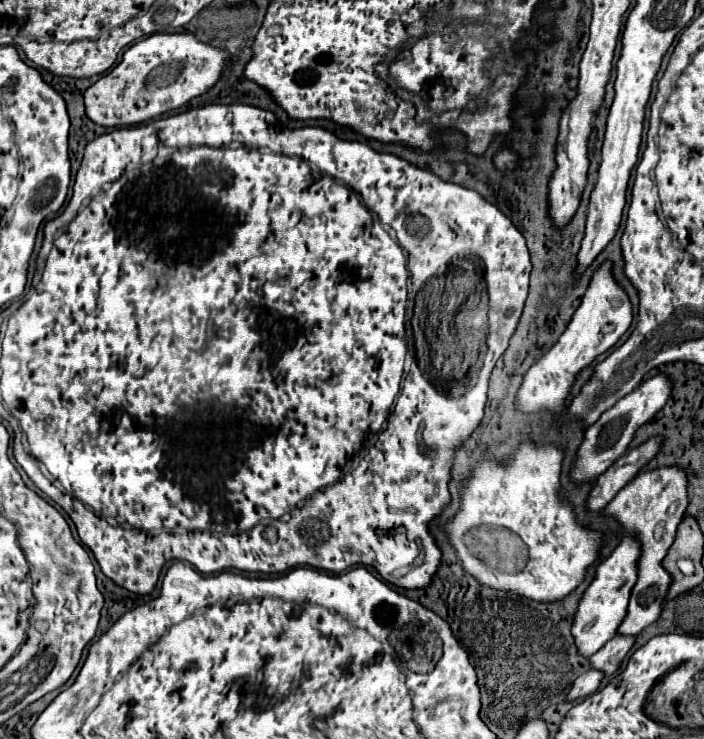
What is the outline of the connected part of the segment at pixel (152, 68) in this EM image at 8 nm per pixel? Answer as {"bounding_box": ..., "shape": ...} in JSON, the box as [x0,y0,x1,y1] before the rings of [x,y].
{"bounding_box":[83,34,231,126],"shape":[[[155,34],[133,44],[123,60],[83,92],[85,114],[97,126],[133,126],[187,104],[217,84],[231,54],[199,42],[193,34]]]}

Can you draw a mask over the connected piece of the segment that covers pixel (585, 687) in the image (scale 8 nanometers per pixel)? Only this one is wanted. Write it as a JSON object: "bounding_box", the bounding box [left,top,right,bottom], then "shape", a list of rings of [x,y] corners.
{"bounding_box":[565,670,603,700],"shape":[[[589,670],[589,672],[581,674],[581,676],[573,682],[573,686],[571,686],[571,690],[567,692],[565,698],[567,698],[567,700],[585,698],[585,696],[589,696],[589,694],[593,694],[593,692],[599,690],[601,680],[603,680],[603,674],[601,674],[599,670]]]}

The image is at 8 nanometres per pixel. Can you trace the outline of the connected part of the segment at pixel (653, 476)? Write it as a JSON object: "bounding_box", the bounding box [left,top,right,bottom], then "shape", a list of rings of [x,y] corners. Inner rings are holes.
{"bounding_box":[601,466,687,636],"shape":[[[675,466],[657,468],[637,476],[633,482],[621,488],[619,494],[611,500],[611,504],[601,512],[601,516],[615,518],[625,534],[637,536],[637,540],[641,542],[641,560],[637,560],[637,584],[633,586],[629,598],[629,610],[625,620],[621,622],[621,628],[617,628],[617,634],[637,636],[643,628],[653,624],[661,614],[661,604],[671,584],[671,576],[661,566],[661,560],[665,558],[669,546],[673,544],[675,530],[685,516],[685,508],[687,508],[685,486],[687,486],[687,478],[681,468]]]}

